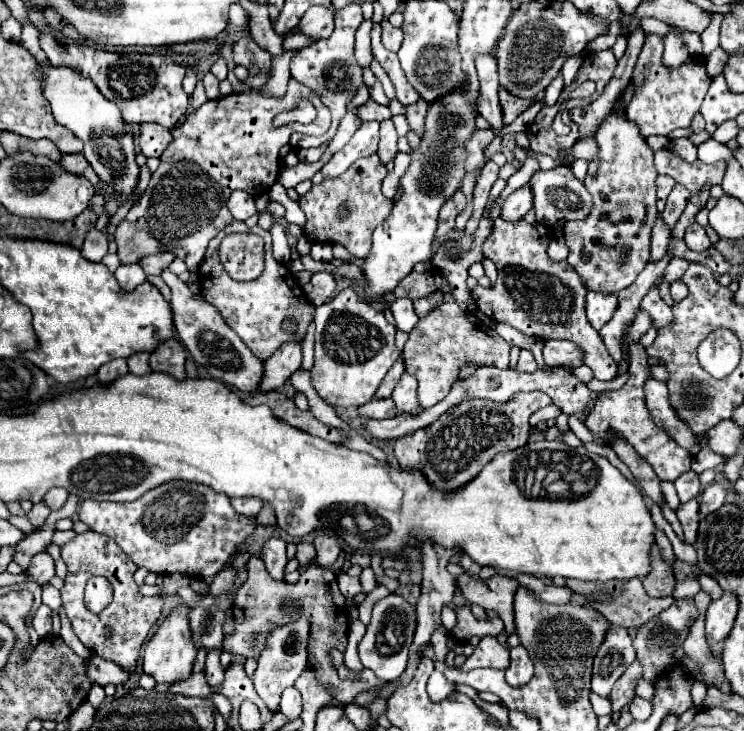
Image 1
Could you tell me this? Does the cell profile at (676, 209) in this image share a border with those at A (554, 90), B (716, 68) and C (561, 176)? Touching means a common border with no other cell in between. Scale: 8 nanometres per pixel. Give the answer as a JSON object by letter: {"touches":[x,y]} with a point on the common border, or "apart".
{"A":"apart","B":"apart","C":"apart"}

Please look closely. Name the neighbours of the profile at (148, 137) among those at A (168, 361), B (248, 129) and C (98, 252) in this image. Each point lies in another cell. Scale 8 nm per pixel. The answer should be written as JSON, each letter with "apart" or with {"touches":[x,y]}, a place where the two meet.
{"A":"apart","B":{"touches":[169,143]},"C":"apart"}

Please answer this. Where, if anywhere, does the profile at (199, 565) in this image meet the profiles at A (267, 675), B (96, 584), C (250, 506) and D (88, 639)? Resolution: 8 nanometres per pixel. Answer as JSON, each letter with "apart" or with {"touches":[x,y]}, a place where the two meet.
{"A":"apart","B":"apart","C":{"touches":[240,512]},"D":{"touches":[117,546]}}

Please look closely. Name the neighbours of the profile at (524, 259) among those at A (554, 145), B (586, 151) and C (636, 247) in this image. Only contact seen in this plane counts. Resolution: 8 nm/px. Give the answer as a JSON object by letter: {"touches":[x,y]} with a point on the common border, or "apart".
{"A":"apart","B":"apart","C":{"touches":[579,275]}}

